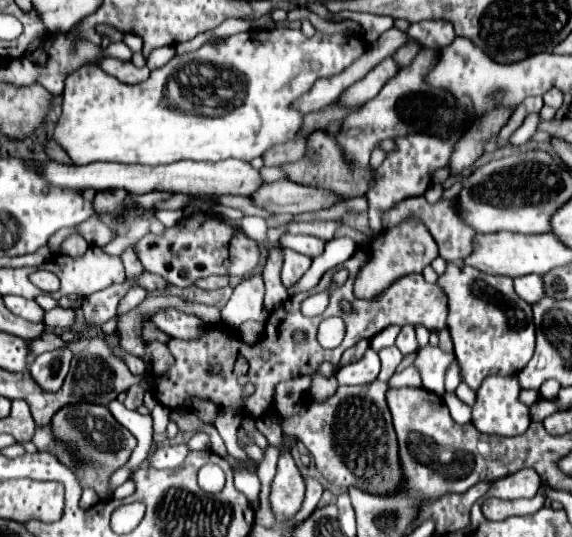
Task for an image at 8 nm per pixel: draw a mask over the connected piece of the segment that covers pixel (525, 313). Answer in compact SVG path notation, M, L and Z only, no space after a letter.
M448 262L436 286L440 286L448 298L446 326L454 340L462 382L478 390L486 376L516 376L530 362L534 354L532 308L512 290L512 278L492 276L470 266Z

